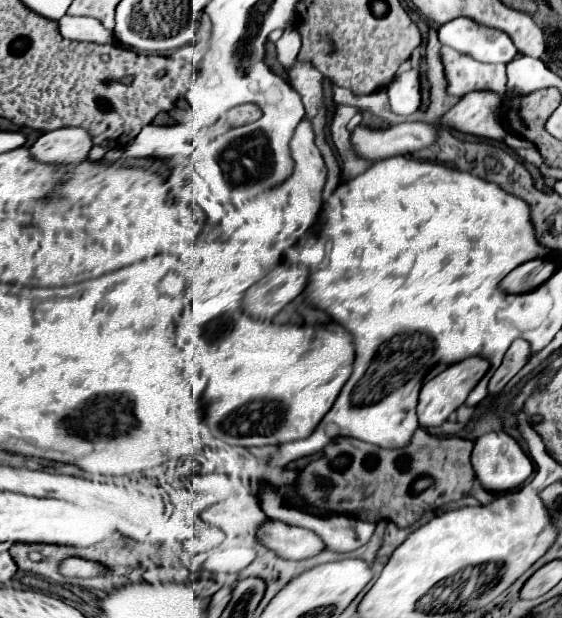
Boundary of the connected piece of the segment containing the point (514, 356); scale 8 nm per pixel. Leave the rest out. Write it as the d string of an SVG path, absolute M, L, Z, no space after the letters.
M517 338L503 358L503 364L497 368L497 372L493 374L491 382L489 382L489 392L497 394L505 388L505 384L529 362L531 358L531 344L527 340Z

